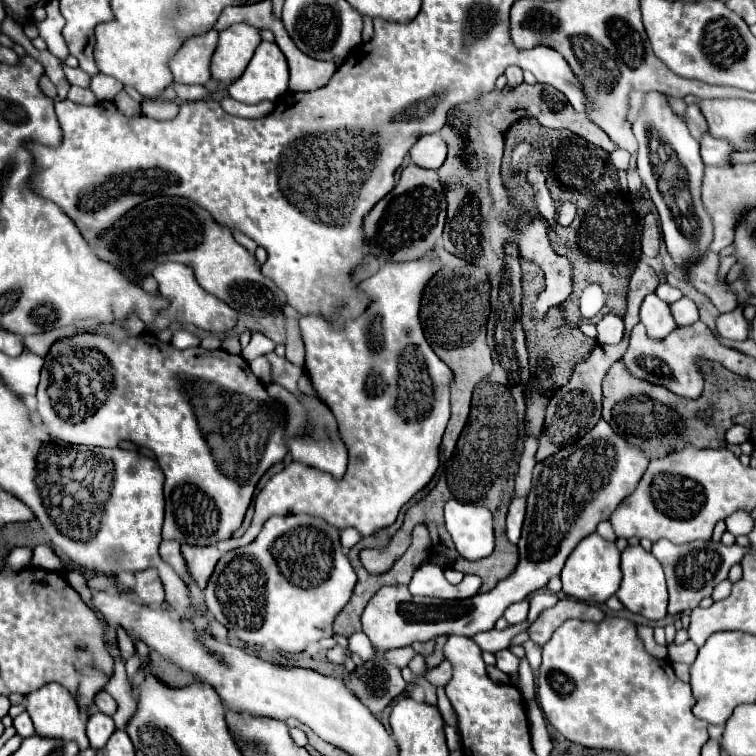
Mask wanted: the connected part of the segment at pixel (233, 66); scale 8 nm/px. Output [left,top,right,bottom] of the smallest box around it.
[212,23,260,83]

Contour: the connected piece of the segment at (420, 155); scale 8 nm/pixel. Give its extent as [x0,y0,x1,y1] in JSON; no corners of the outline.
[410,133,446,169]

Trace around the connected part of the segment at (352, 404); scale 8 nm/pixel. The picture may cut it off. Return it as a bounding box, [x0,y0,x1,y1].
[218,253,452,553]

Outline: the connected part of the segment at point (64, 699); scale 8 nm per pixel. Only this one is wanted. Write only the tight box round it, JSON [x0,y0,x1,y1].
[28,683,90,751]

